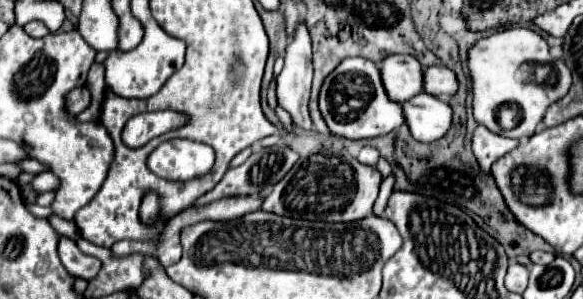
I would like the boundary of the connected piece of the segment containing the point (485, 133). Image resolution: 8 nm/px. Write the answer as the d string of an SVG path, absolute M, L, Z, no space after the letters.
M477 124L475 132L473 132L473 138L471 138L471 148L473 148L473 154L475 154L483 174L489 174L491 164L497 158L501 158L503 154L507 154L509 150L513 150L517 144L519 144L519 140L493 134L491 130L487 130L481 124Z

